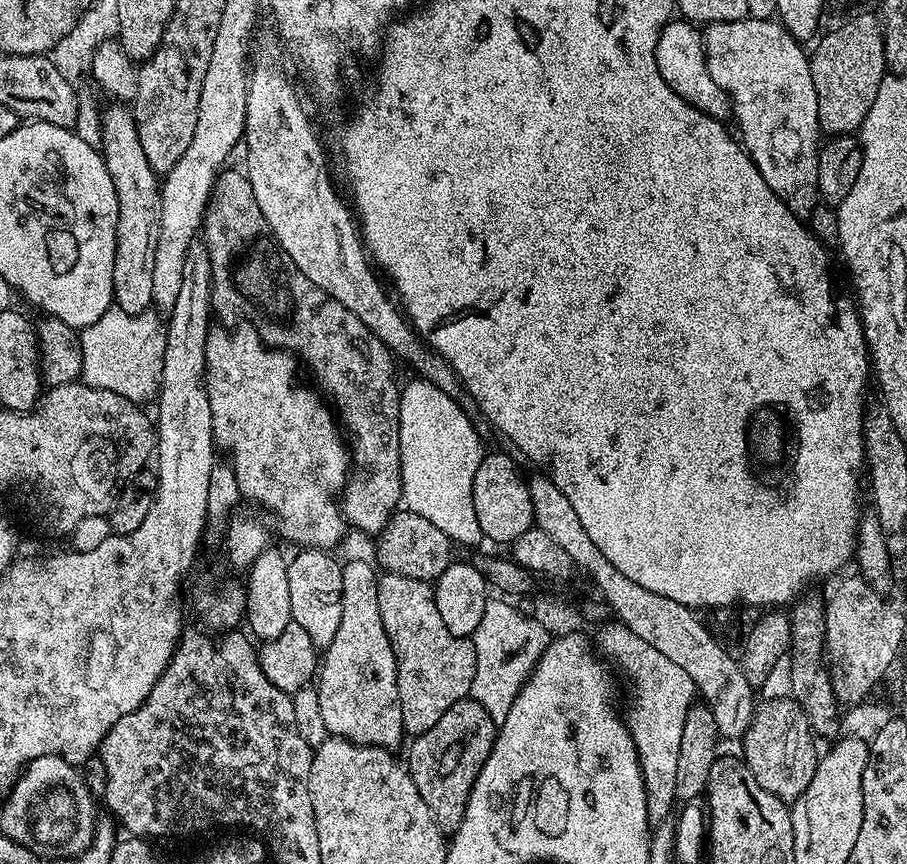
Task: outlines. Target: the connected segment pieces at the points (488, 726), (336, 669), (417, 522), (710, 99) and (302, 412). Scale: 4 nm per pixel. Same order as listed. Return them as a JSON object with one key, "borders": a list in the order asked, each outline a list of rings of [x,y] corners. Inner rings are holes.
{"borders":[[[[465,698],[454,702],[430,730],[415,737],[412,745],[407,745],[408,773],[414,778],[414,786],[418,786],[418,794],[422,794],[422,802],[430,806],[441,833],[455,832],[462,822],[470,792],[490,754],[497,731],[498,725],[491,720],[487,710],[476,700]]],[[[352,560],[342,567],[342,622],[334,642],[323,649],[322,663],[318,668],[318,702],[322,705],[322,718],[326,722],[329,737],[341,736],[355,744],[374,744],[378,748],[396,750],[406,740],[402,722],[402,706],[398,698],[398,678],[396,677],[396,659],[386,638],[382,626],[382,614],[378,614],[378,568],[375,563],[364,560]]],[[[405,508],[393,513],[374,544],[376,544],[375,563],[383,571],[400,573],[404,577],[435,581],[454,560],[452,556],[454,545],[449,536],[420,514],[414,514]]],[[[683,18],[669,20],[660,31],[660,37],[656,43],[656,61],[658,62],[658,74],[666,78],[666,86],[670,86],[674,94],[690,102],[690,106],[702,110],[707,116],[724,118],[729,115],[728,94],[710,76],[708,59],[704,53],[704,37],[695,23]]],[[[240,322],[233,332],[213,327],[204,351],[204,389],[210,402],[212,439],[219,447],[221,444],[232,451],[230,463],[238,478],[241,497],[261,504],[265,513],[273,512],[280,523],[281,534],[290,543],[300,544],[296,546],[301,549],[332,550],[346,529],[344,513],[339,503],[335,499],[332,501],[332,480],[347,481],[350,448],[325,397],[315,387],[300,384],[296,364],[298,360],[293,353],[265,344],[251,323]]]]}

